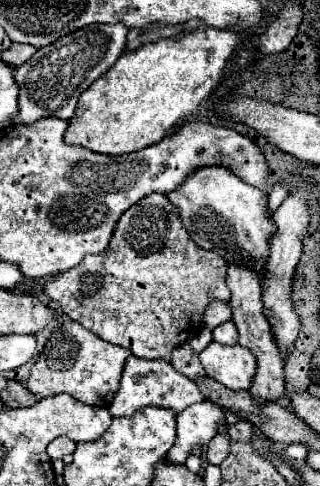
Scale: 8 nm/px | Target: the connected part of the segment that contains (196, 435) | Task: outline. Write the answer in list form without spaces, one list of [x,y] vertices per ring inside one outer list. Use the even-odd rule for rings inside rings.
[[[209,400],[185,408],[177,416],[177,444],[169,450],[165,462],[185,464],[189,448],[193,448],[193,444],[205,446],[217,434],[217,420],[221,420],[221,416],[221,408]]]

